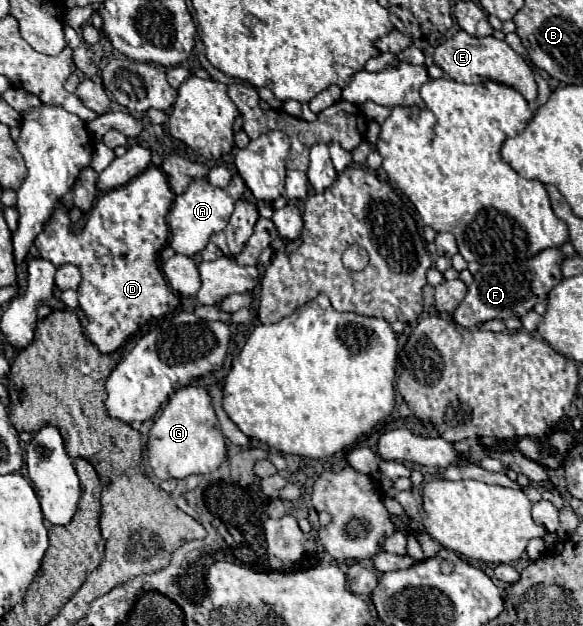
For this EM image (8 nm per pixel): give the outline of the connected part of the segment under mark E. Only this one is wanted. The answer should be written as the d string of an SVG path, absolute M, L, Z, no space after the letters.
M465 31L455 33L451 39L447 39L445 43L441 43L435 49L435 65L439 65L451 79L455 79L459 83L469 83L469 81L473 81L475 75L479 75L479 77L493 79L497 83L515 87L529 103L535 103L535 99L537 99L537 83L535 83L533 69L505 41L499 41L493 35L477 39L477 37L467 35Z

